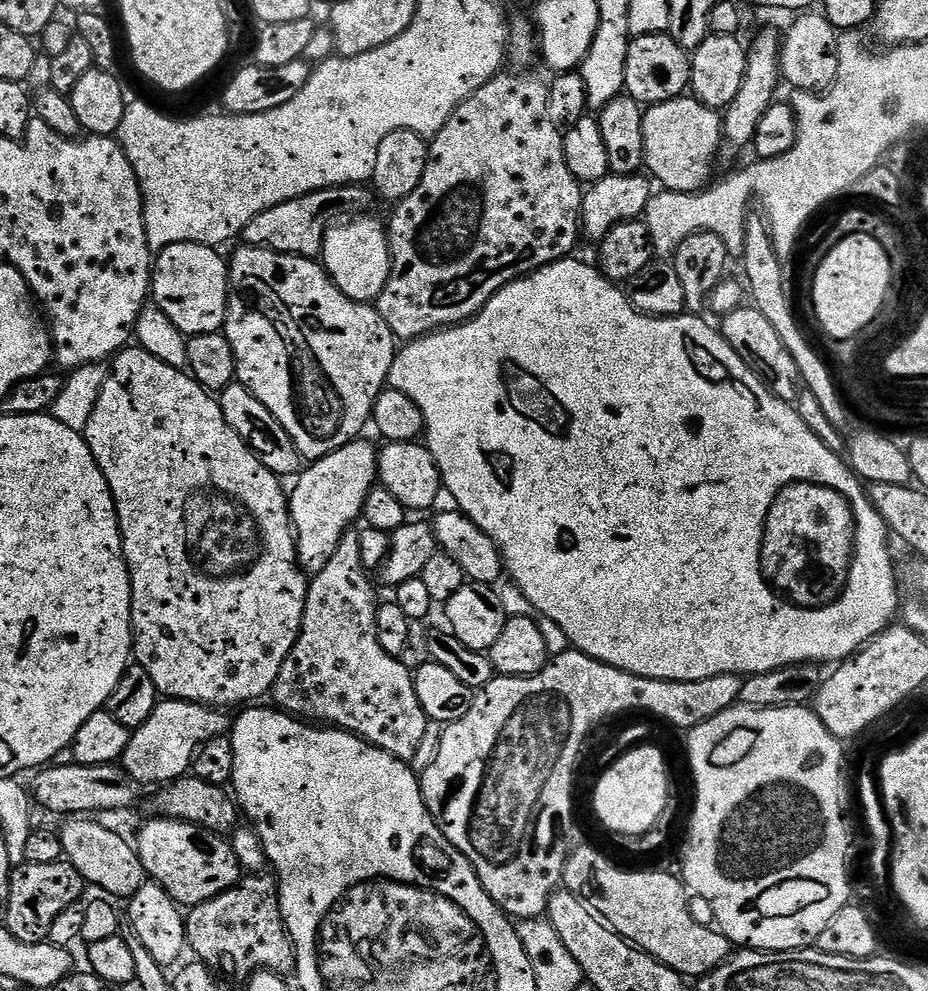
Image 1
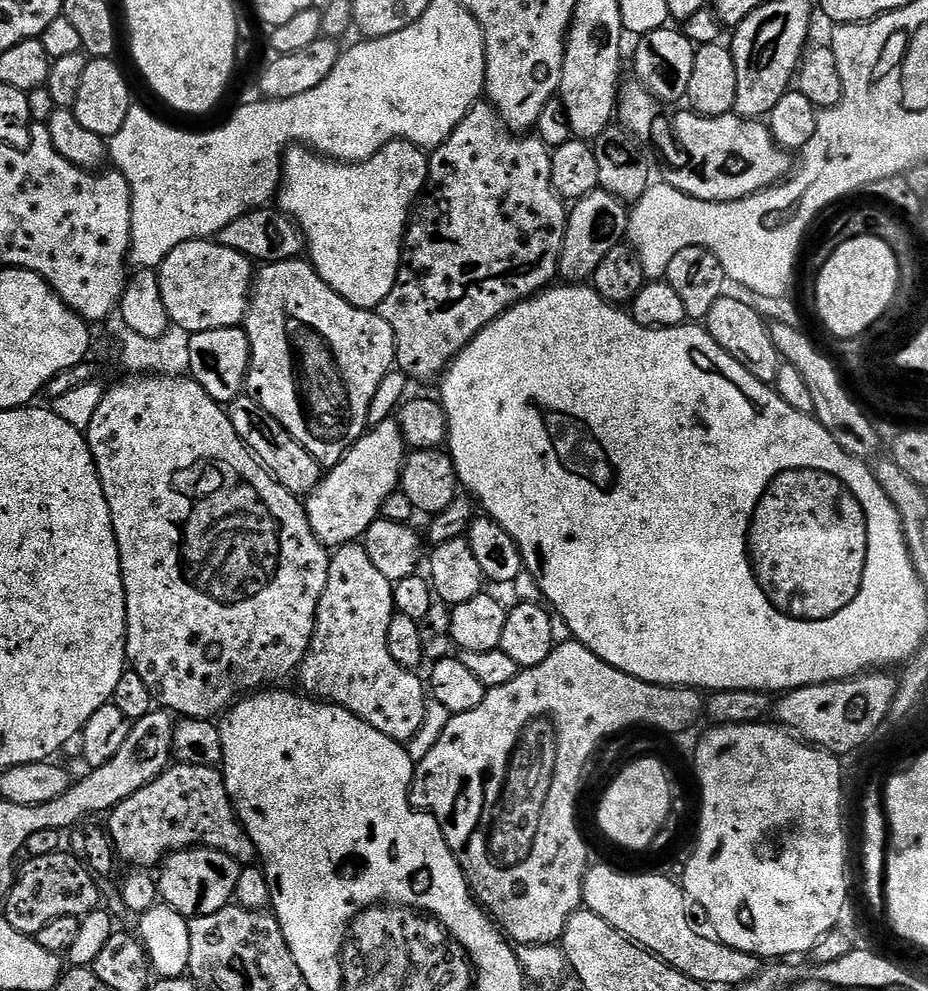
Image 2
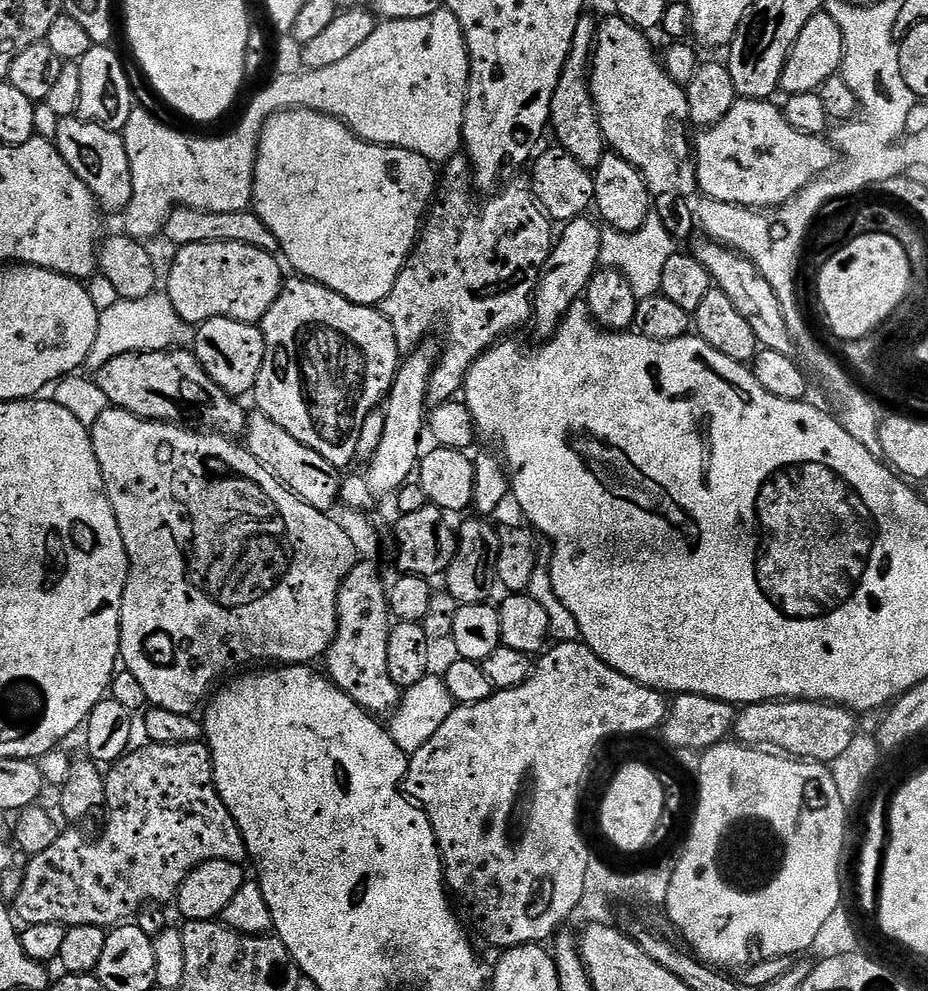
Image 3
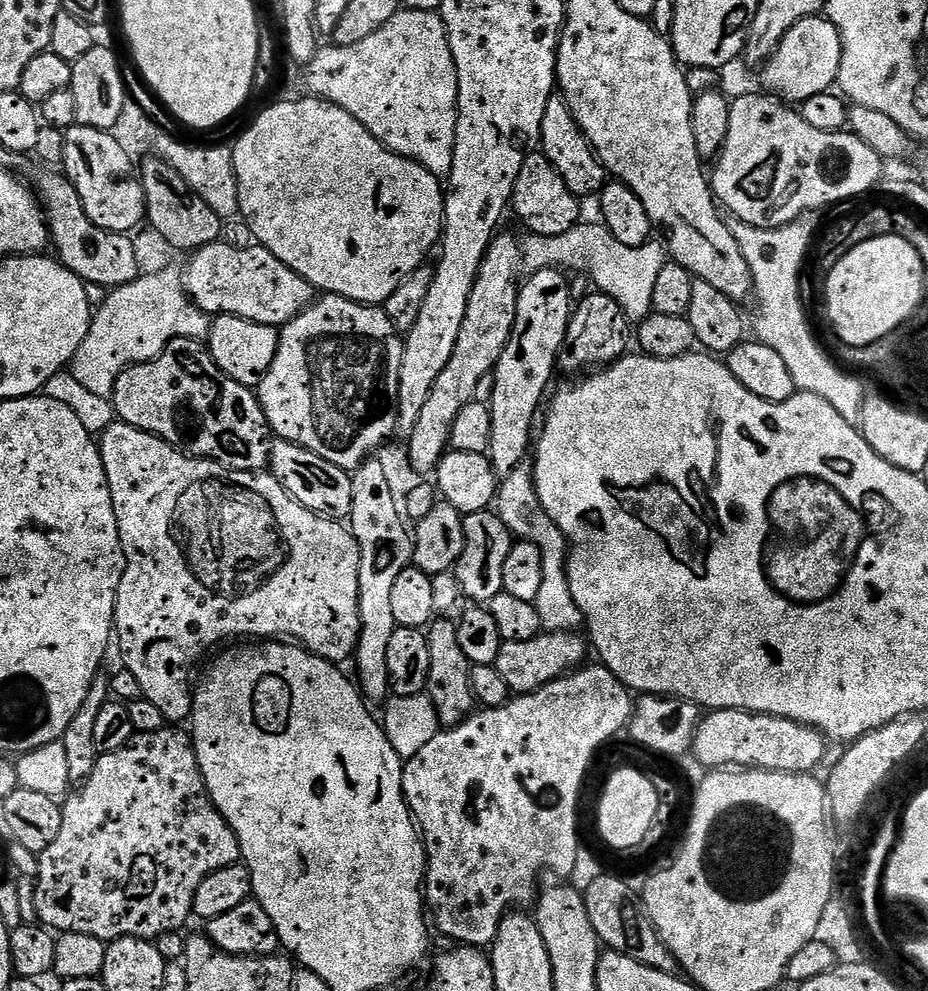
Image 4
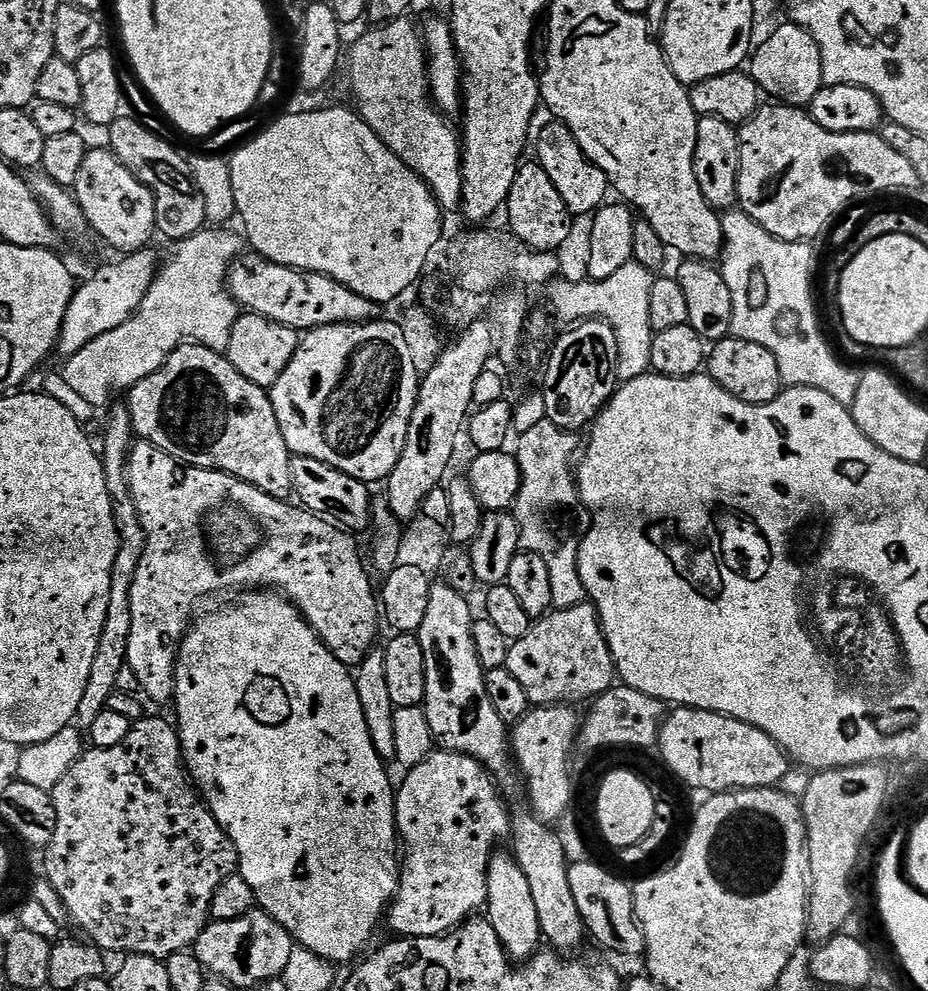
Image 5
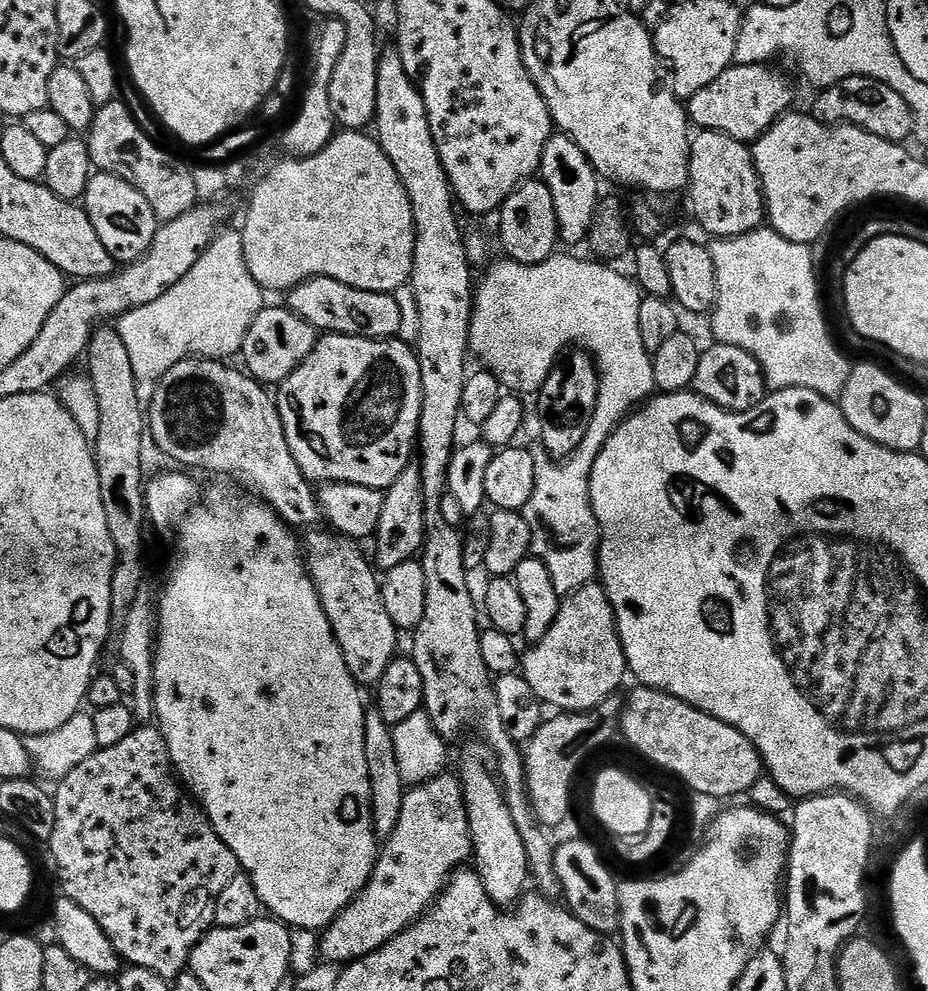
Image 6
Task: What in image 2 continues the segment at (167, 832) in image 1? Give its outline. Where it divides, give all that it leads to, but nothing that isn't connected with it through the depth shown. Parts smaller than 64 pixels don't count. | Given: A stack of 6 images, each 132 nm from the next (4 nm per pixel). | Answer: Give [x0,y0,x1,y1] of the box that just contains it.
[158,848,241,918]

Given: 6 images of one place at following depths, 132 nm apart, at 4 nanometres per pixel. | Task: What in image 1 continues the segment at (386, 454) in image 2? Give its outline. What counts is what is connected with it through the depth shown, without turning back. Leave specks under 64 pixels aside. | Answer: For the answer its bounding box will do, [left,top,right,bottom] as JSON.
[288,439,380,573]

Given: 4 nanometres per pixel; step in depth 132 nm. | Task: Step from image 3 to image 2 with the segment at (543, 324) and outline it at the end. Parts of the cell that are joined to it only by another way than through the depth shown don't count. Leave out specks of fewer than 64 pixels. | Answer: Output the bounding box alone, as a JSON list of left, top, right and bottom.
[559,190,629,284]

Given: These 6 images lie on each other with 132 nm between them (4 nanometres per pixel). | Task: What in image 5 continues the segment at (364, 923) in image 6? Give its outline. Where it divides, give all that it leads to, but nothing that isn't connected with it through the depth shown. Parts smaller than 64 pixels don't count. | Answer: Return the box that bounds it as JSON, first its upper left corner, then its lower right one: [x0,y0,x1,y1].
[386,750,510,938]

